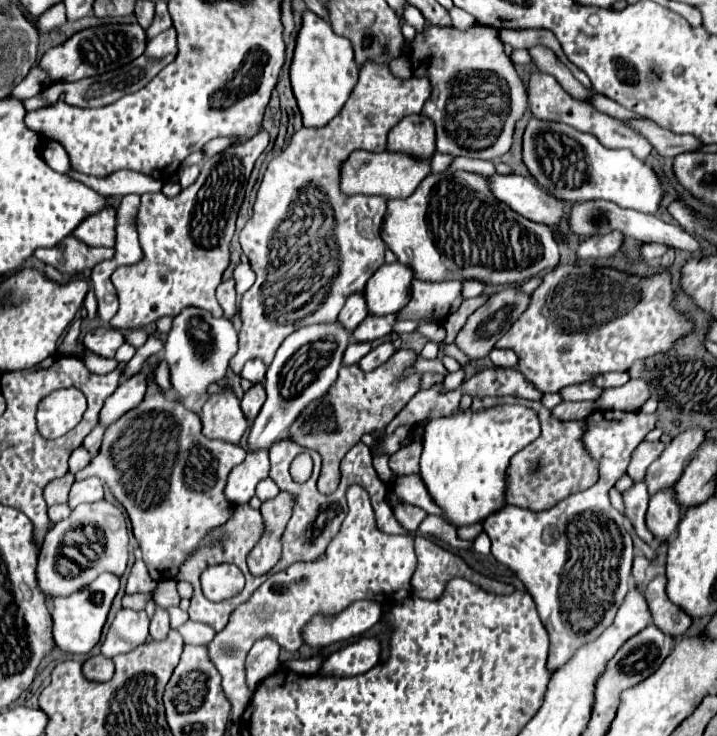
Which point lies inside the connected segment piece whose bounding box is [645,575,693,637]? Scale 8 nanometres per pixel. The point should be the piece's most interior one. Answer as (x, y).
(674, 622)

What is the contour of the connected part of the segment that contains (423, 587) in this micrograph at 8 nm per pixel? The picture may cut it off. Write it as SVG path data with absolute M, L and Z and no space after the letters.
M415 535L415 553L417 553L417 561L419 561L419 565L417 565L417 571L415 571L413 579L411 579L411 585L413 585L413 593L415 593L417 597L429 599L429 601L439 599L439 597L443 595L443 589L445 589L447 581L451 581L453 577L463 577L463 579L467 579L467 581L479 585L481 589L485 589L485 591L493 591L493 593L511 593L511 591L515 589L513 585L507 585L507 583L489 579L489 577L485 577L485 575L473 571L473 569L471 569L459 555L455 555L455 553L451 553L451 551L439 547L439 545L435 545L433 541L425 539L423 535Z

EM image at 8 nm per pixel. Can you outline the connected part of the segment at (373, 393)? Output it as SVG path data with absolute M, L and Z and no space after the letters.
M399 349L387 363L379 365L371 373L361 371L357 365L341 367L339 377L331 389L319 397L319 401L311 401L303 415L297 417L289 429L291 441L303 445L305 449L315 449L323 459L321 473L321 493L329 495L339 485L339 463L345 457L351 445L357 445L365 433L385 431L387 423L391 423L397 413L407 405L407 401L419 391L421 375L411 375L409 379L401 379L403 371L415 363L417 353L409 349Z

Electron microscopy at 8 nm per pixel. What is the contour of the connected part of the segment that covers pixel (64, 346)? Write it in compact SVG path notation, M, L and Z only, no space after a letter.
M77 321L71 323L71 327L69 327L63 343L57 347L57 351L61 355L75 355L75 357L79 357L85 351L85 347L79 343L79 323Z

